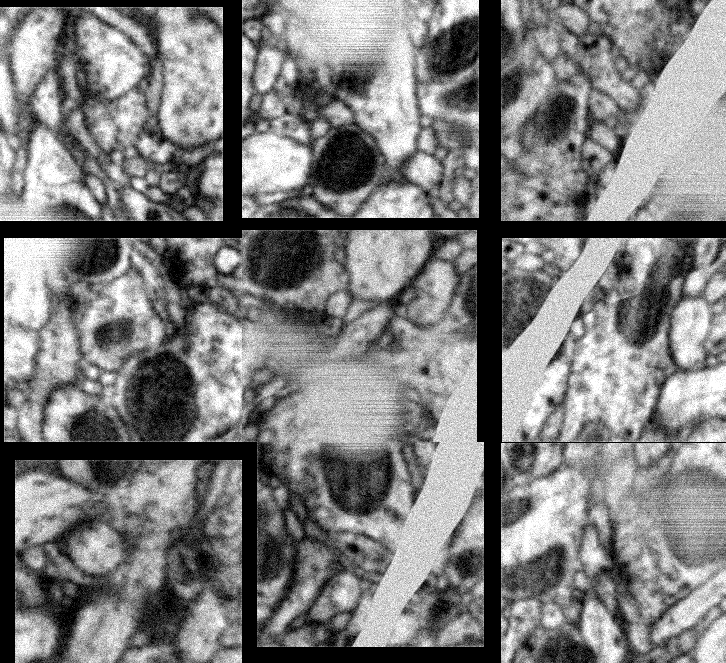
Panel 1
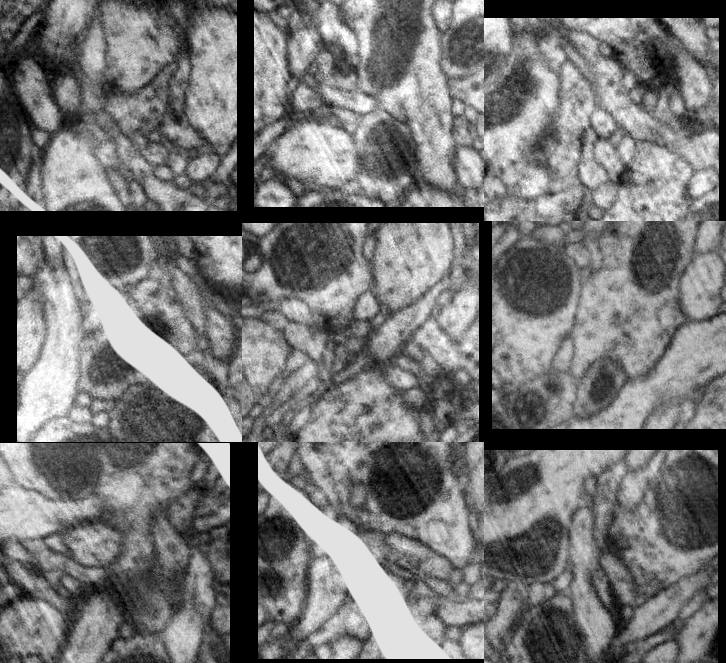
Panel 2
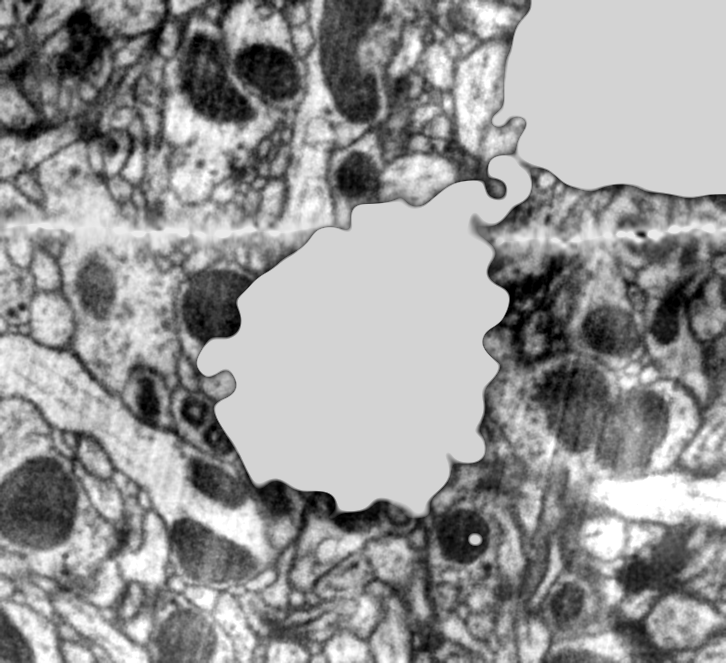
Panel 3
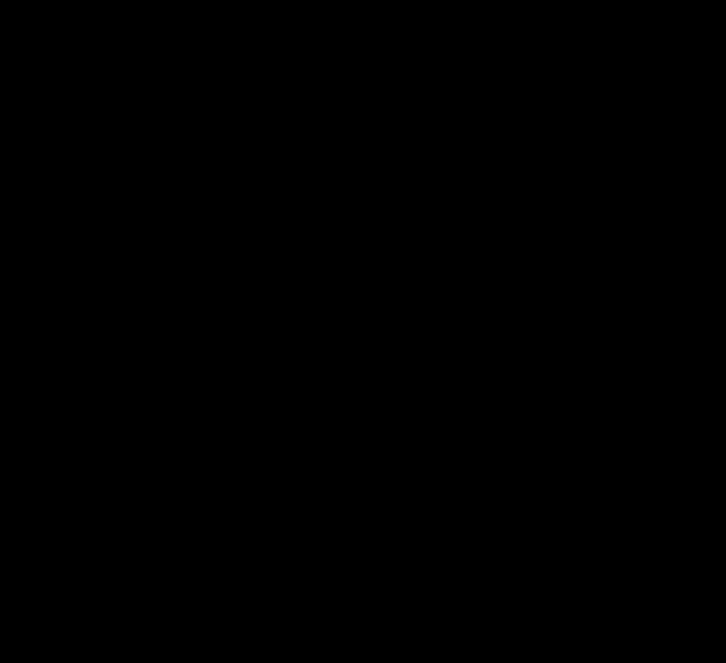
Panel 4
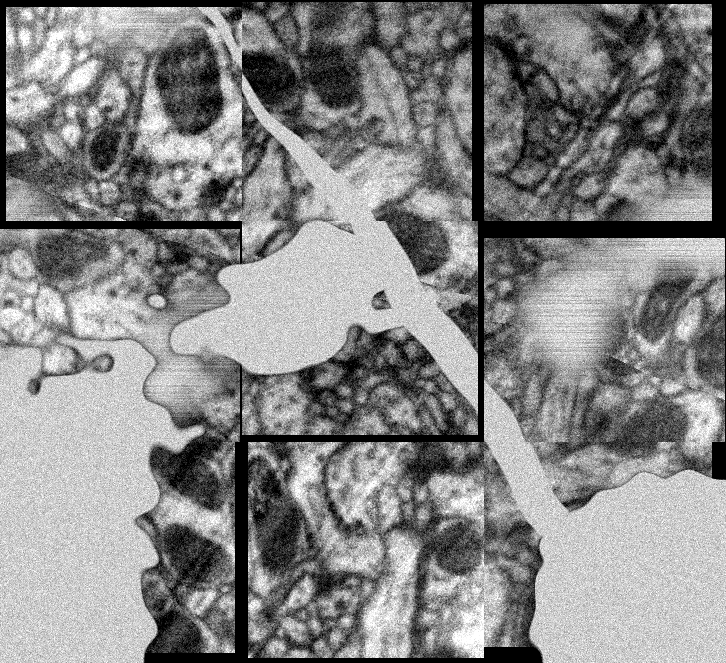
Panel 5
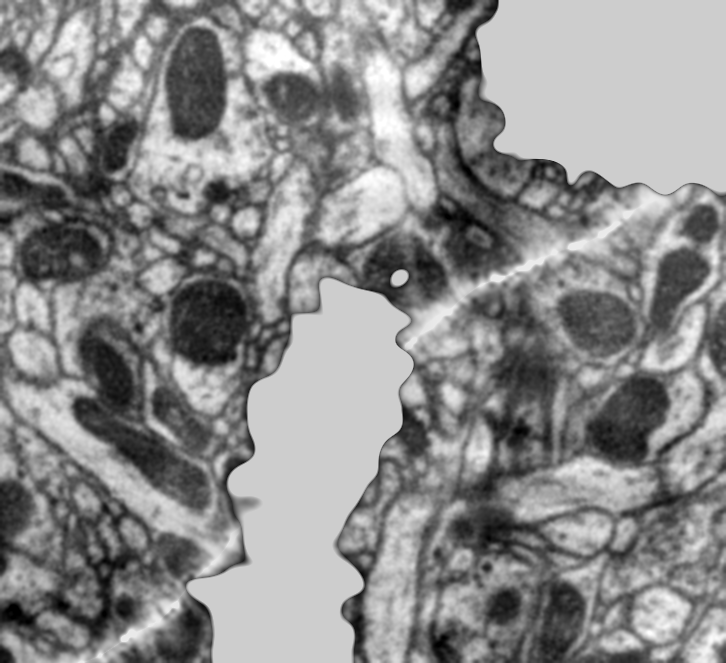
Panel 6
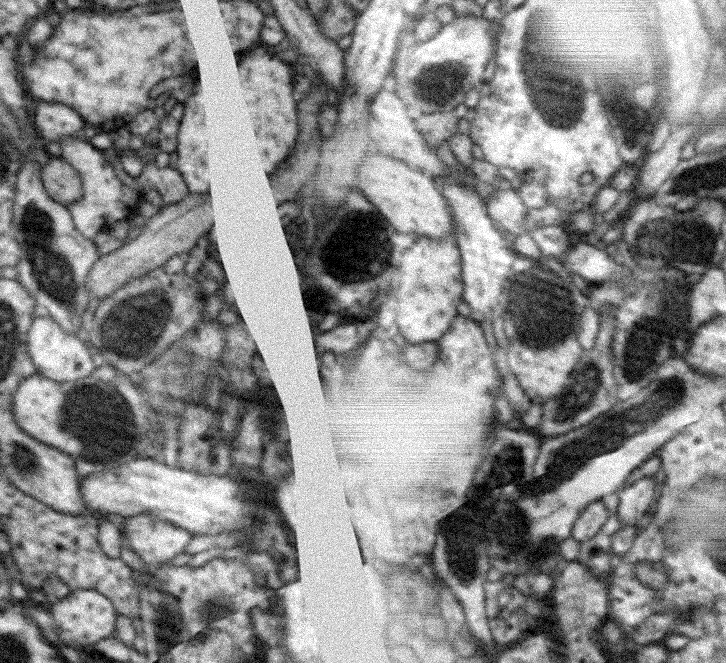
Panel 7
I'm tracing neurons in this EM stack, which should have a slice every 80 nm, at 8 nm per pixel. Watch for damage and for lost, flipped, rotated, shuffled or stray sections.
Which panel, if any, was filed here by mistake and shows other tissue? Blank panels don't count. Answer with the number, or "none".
none

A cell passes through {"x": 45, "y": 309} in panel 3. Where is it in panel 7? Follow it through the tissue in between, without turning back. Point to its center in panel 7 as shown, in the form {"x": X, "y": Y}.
{"x": 711, "y": 349}

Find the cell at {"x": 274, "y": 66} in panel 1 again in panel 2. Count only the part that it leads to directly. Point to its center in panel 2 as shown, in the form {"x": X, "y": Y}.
{"x": 304, "y": 45}

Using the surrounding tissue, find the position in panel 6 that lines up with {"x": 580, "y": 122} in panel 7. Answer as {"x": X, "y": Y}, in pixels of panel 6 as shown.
{"x": 166, "y": 139}

